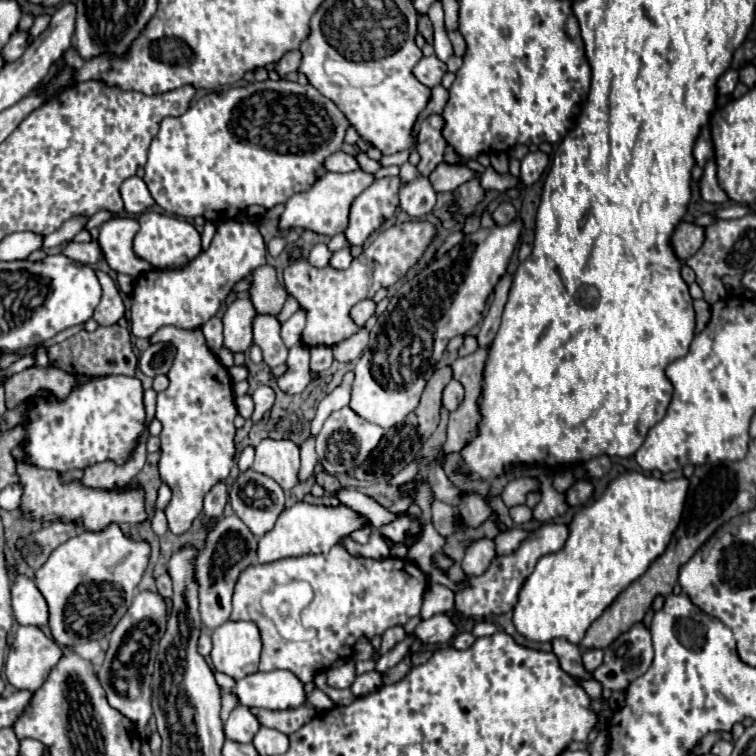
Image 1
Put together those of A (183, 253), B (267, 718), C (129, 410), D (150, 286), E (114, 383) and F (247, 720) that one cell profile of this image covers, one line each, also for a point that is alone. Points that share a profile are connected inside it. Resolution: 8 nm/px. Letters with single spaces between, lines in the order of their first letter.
A
B
C E
D
F

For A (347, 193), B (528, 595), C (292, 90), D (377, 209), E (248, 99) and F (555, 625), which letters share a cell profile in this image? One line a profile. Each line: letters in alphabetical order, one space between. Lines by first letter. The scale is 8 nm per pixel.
A
B F
C E
D

